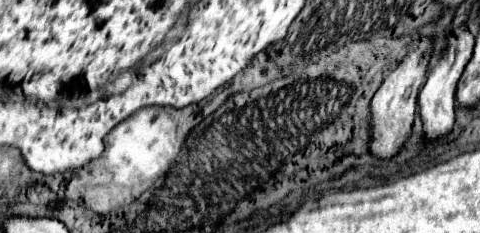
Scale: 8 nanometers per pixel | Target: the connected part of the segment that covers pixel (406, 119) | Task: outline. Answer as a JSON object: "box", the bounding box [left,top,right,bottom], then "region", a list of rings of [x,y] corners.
{"box":[369,39,431,159],"region":[[[423,39],[419,43],[419,49],[411,51],[403,59],[403,63],[399,63],[399,67],[389,71],[389,75],[385,77],[381,89],[373,95],[373,99],[369,103],[369,107],[371,107],[369,153],[373,157],[377,157],[377,159],[393,159],[395,155],[399,155],[399,151],[403,149],[405,141],[409,139],[409,135],[413,131],[413,119],[415,119],[415,109],[417,109],[419,87],[427,79],[425,75],[427,75],[429,57],[431,57],[431,43],[429,43],[429,39]]]}

